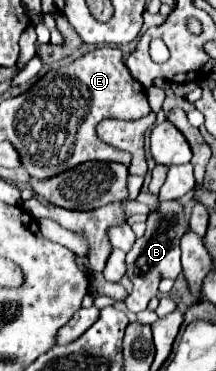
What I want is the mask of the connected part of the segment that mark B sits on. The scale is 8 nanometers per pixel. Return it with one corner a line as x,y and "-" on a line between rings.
179,202
161,204
157,212
151,212
147,218
147,232
133,244
127,252
127,278
133,282
133,292
125,300
125,306
131,312
141,312
147,308
149,300
157,296
157,286
163,278
175,280
181,274
181,250
179,240
187,232
187,218

